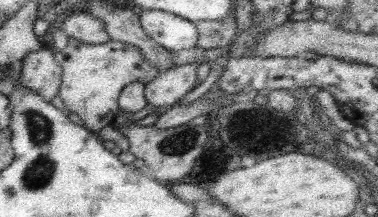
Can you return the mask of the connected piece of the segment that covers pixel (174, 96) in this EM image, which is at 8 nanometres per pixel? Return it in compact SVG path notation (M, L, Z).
M188 64L160 71L150 82L145 84L146 100L163 109L179 104L183 96L200 82L196 77L197 69L198 65Z

